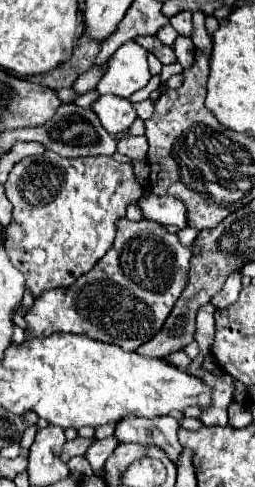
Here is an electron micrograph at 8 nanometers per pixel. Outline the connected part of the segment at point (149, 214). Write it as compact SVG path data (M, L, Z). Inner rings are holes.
M147 192L137 200L137 206L141 208L145 220L157 222L161 226L175 224L179 228L185 228L185 204L181 204L181 200L173 196L157 196L153 192Z

